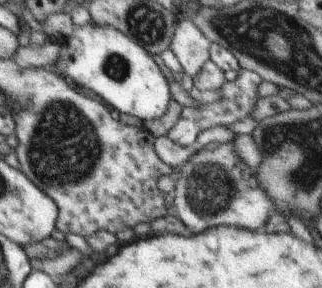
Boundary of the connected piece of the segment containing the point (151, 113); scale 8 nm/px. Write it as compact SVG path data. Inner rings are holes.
M87 23L74 28L69 39L57 38L60 54L48 68L63 78L71 78L83 91L101 99L119 113L131 114L141 120L153 120L167 112L171 98L169 82L161 68L139 43L109 25Z

